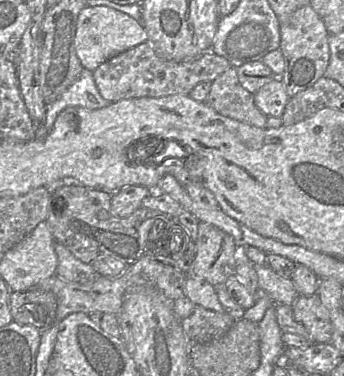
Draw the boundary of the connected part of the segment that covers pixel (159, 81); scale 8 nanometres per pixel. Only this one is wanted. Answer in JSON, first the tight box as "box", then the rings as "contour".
{"box":[93,41,230,103],"contour":[[[146,41],[99,65],[93,71],[93,77],[102,97],[112,103],[129,98],[189,95],[198,83],[212,82],[230,67],[226,58],[213,51],[206,51],[191,60],[170,60],[159,54],[150,42]]]}

